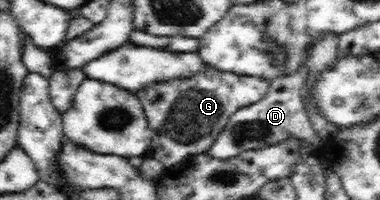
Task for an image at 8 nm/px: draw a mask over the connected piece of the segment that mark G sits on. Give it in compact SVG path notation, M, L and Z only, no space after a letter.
M208 66L204 78L198 74L198 78L160 81L134 92L141 99L149 127L153 130L146 156L159 160L168 169L187 157L206 153L236 110L262 100L268 92L269 81L263 78L237 74L224 78L220 72Z

